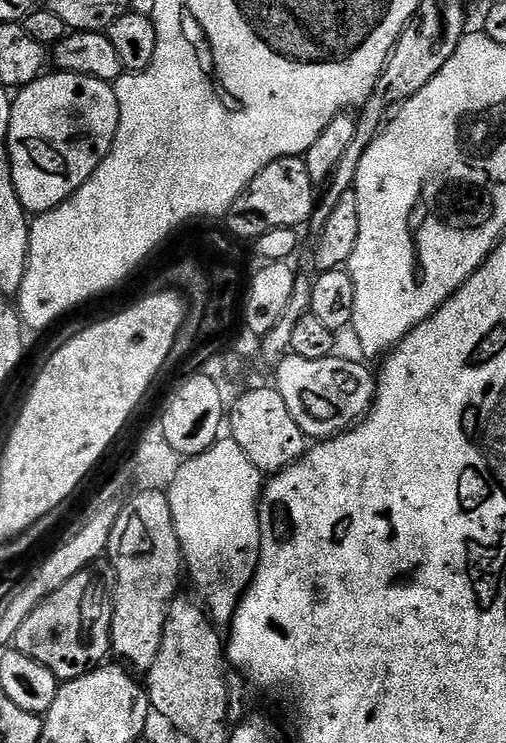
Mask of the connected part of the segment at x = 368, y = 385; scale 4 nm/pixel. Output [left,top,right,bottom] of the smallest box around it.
[274,353,376,439]

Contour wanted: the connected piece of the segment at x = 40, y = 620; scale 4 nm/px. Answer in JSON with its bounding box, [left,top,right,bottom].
[14,567,113,680]

